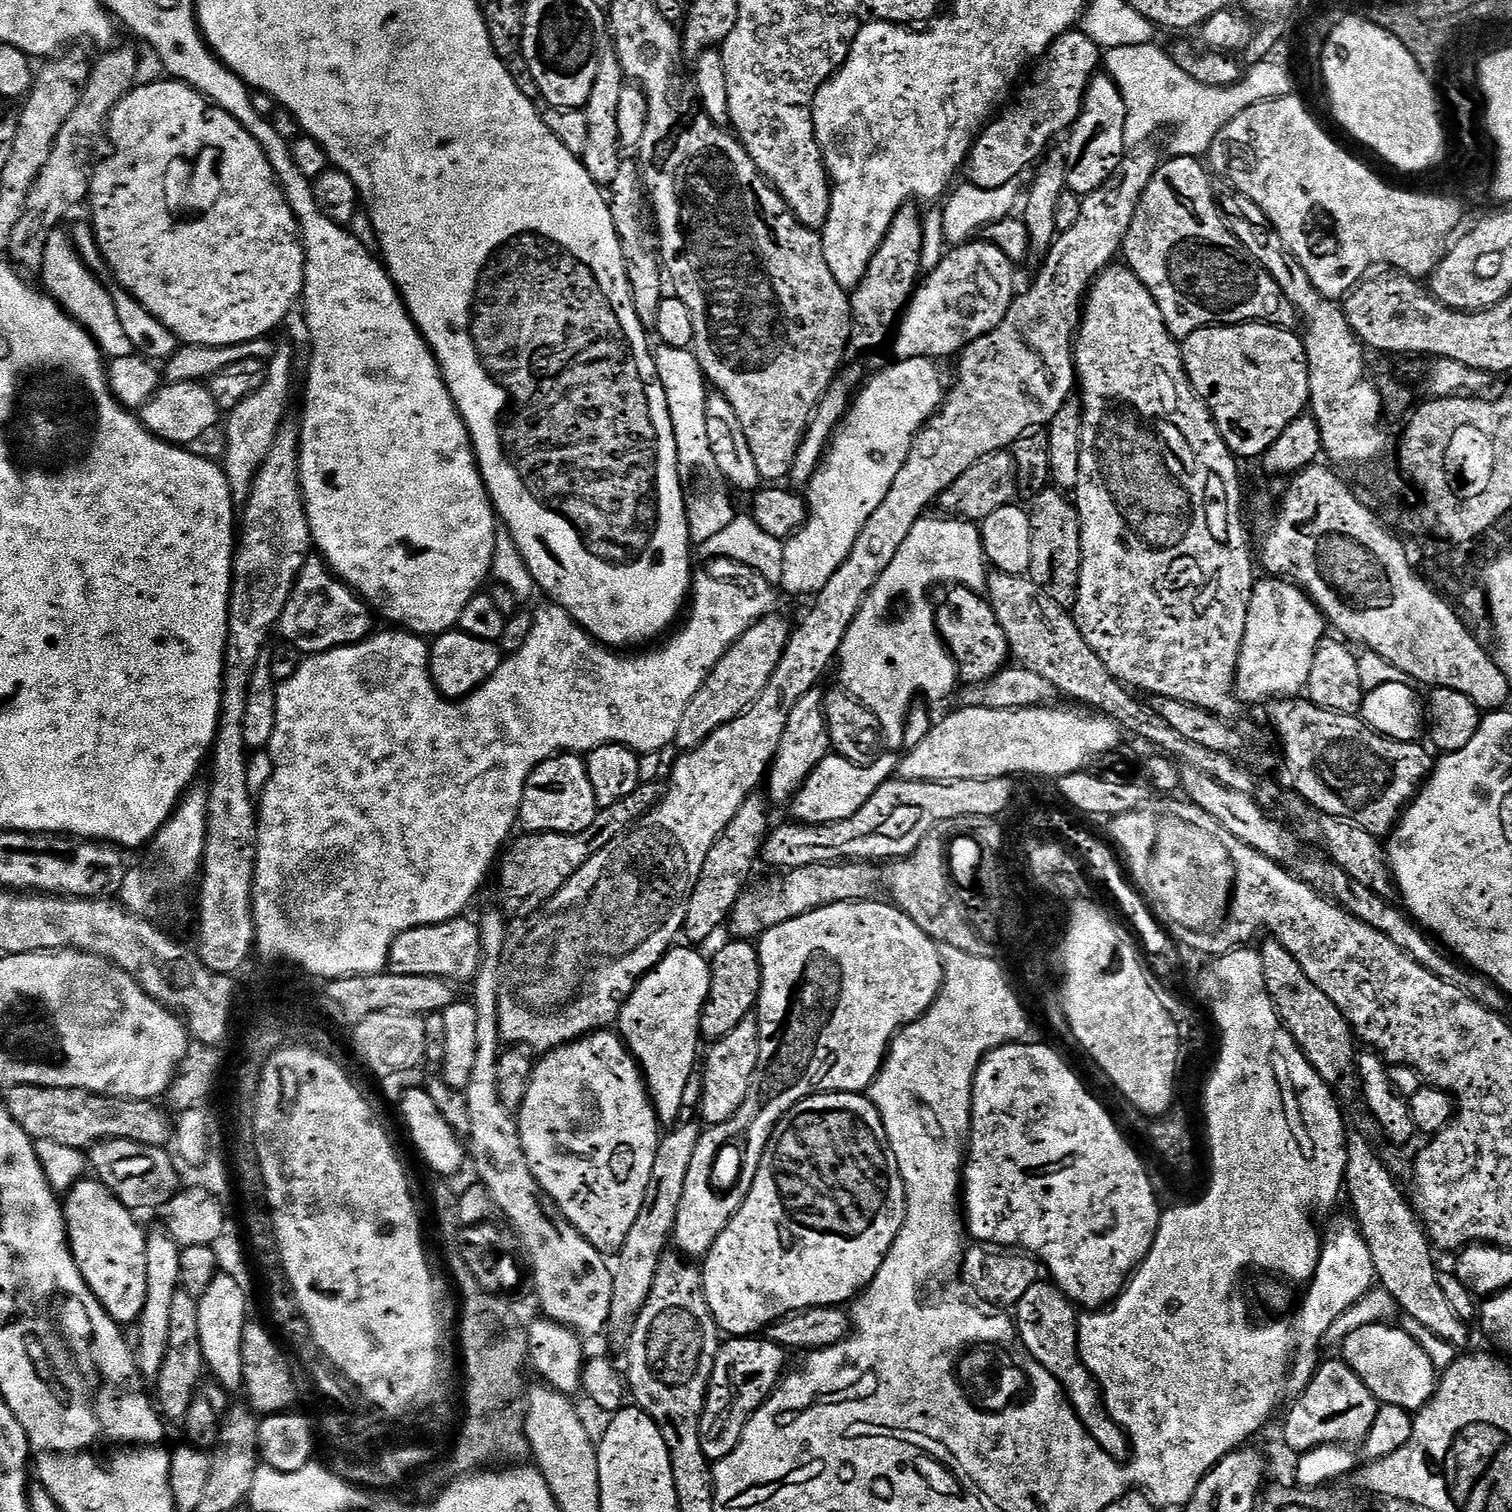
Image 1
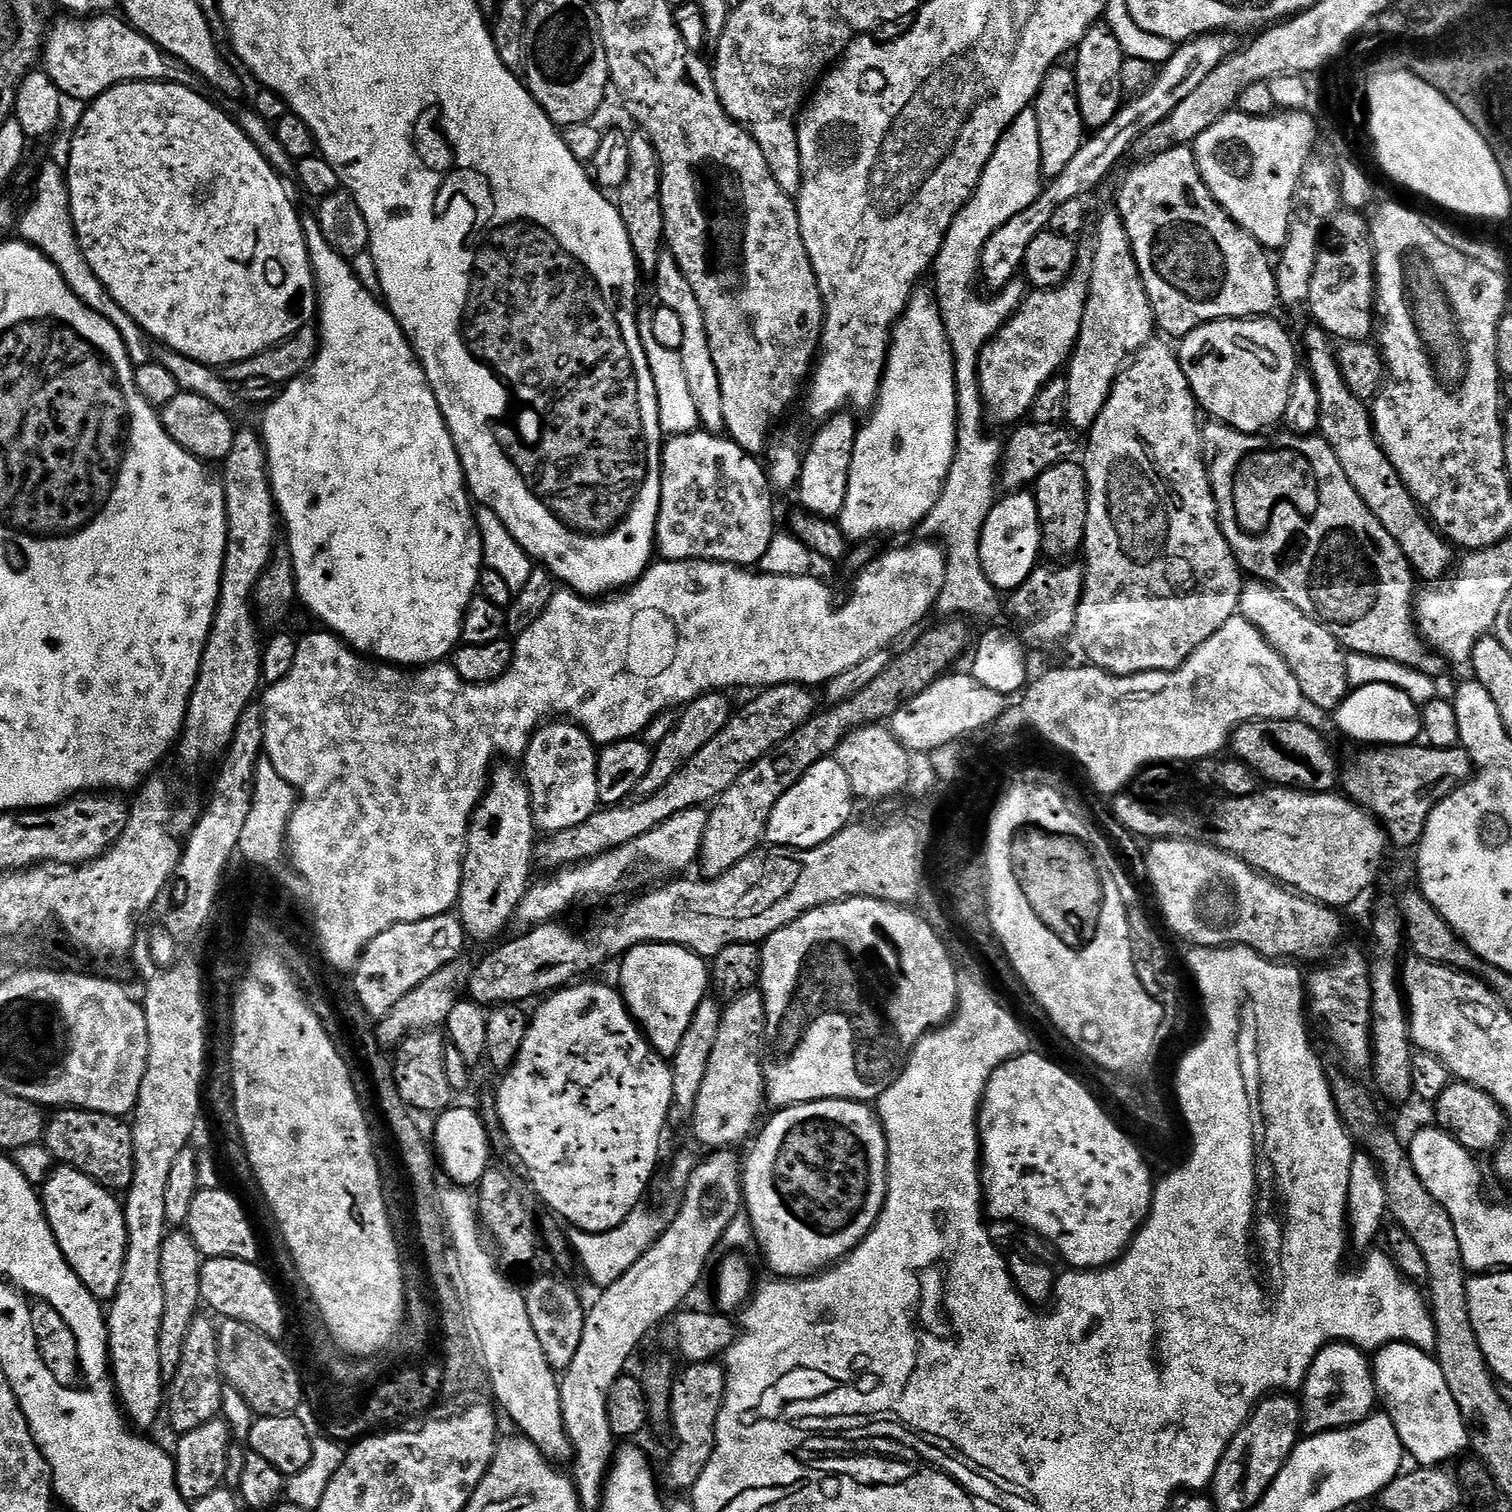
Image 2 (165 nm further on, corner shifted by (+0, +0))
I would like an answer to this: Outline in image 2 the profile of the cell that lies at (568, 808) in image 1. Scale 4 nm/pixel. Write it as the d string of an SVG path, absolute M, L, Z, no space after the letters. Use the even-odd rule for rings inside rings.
M544 722L522 757L522 775L532 795L532 817L541 833L570 830L598 811L597 745L575 722Z

